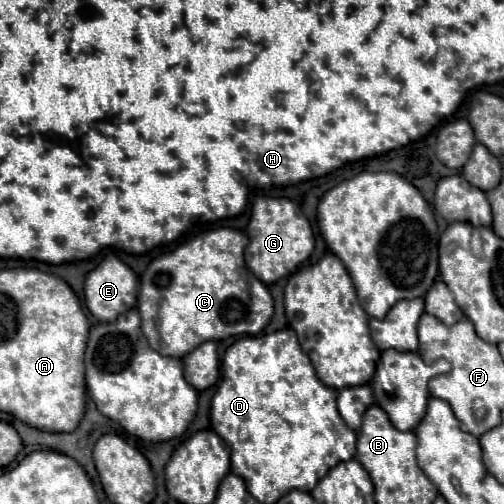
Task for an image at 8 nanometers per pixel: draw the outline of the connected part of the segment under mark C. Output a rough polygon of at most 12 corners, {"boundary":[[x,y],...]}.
{"boundary":[[215,228],[157,256],[137,310],[155,352],[255,336],[273,316],[249,240]]}

